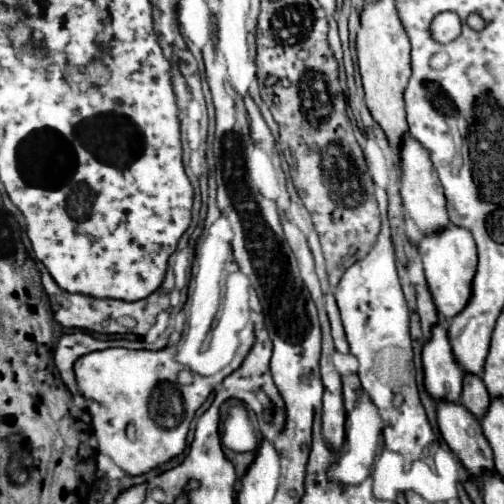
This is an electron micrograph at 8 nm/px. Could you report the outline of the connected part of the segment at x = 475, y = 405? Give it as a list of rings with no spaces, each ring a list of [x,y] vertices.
[[[464,375],[464,387],[462,387],[462,397],[460,403],[478,419],[482,419],[488,411],[490,405],[490,397],[488,391],[484,387],[484,381],[478,375]]]

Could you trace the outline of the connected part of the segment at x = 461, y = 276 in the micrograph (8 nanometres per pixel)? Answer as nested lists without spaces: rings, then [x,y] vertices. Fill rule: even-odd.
[[[450,225],[440,235],[424,237],[418,243],[418,253],[422,257],[424,275],[438,315],[444,319],[452,319],[466,307],[466,303],[472,297],[472,281],[478,265],[478,253],[476,253],[476,243],[472,235],[466,229]]]

